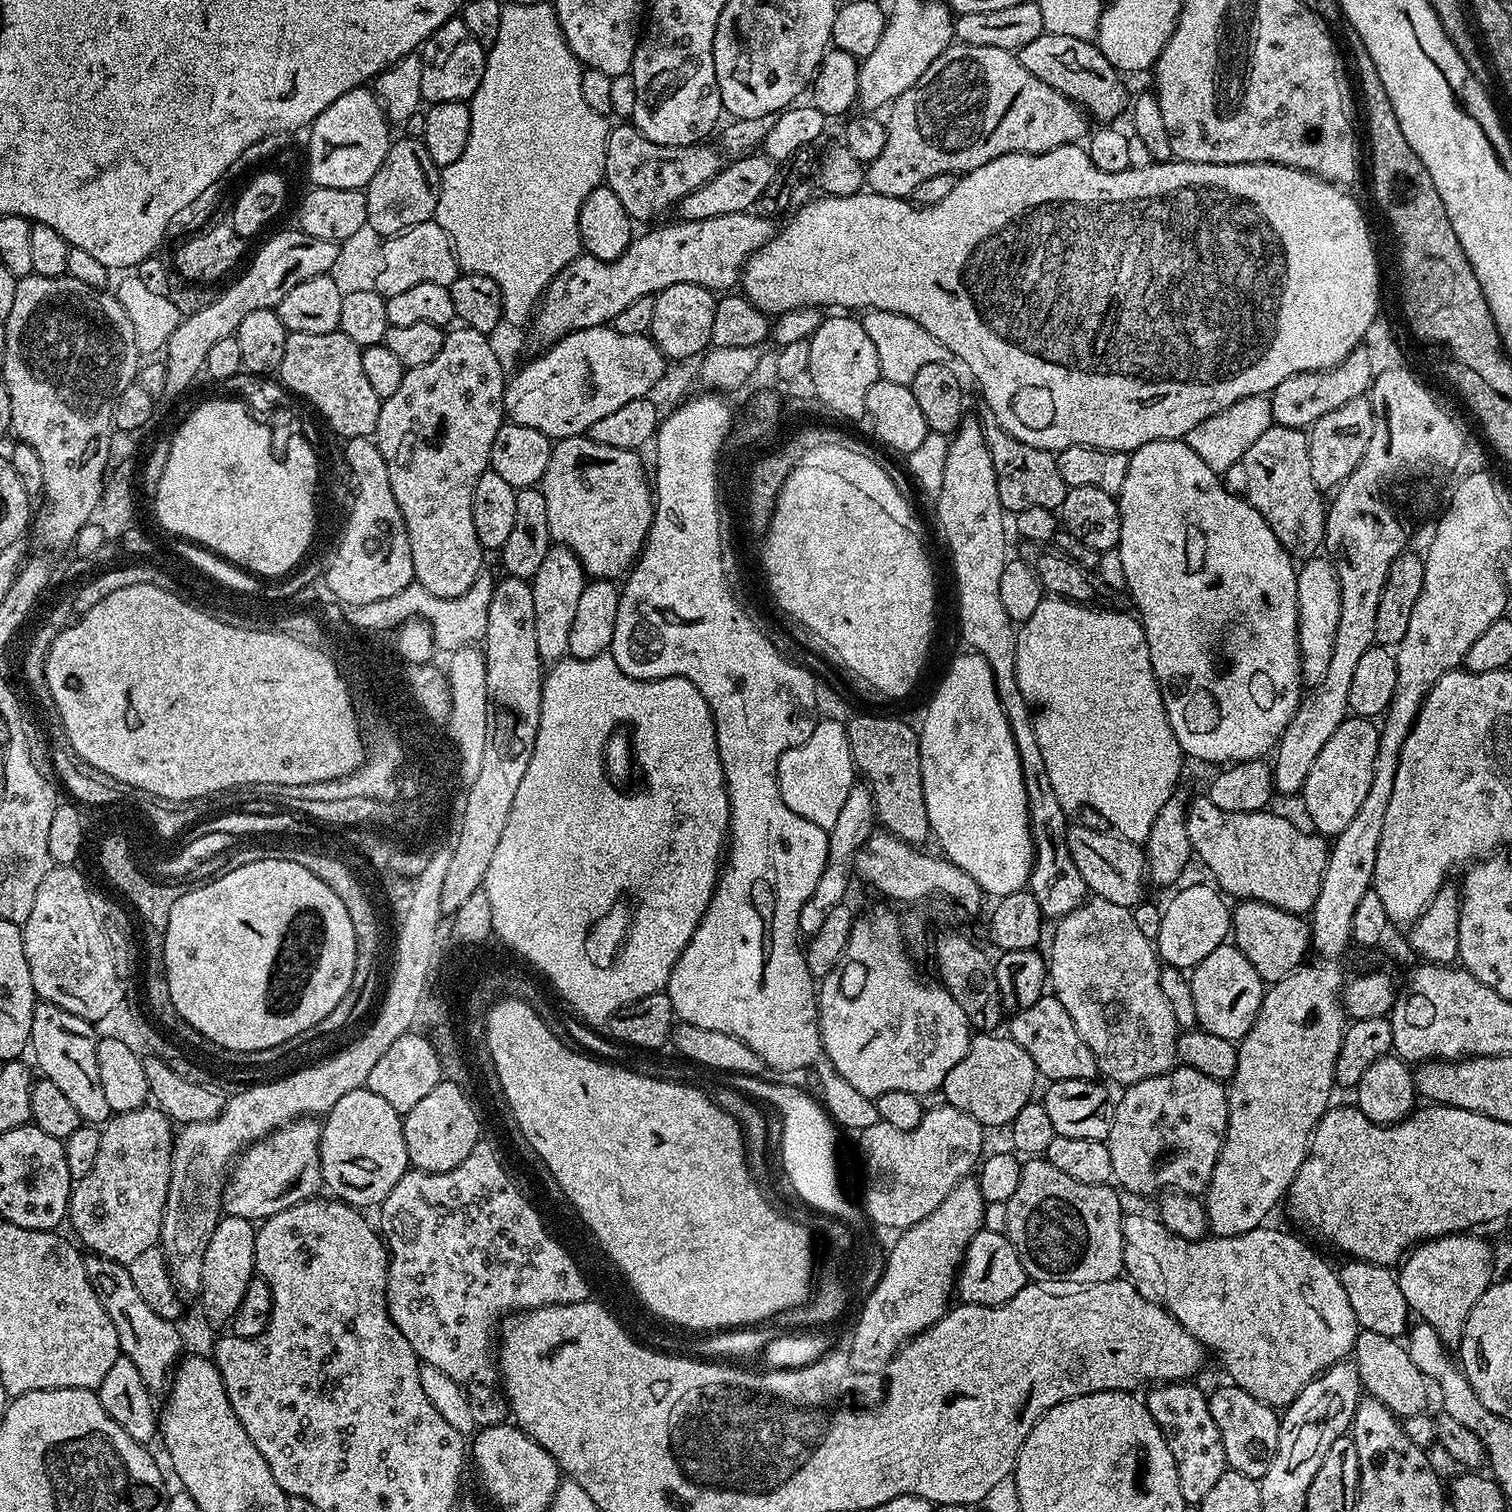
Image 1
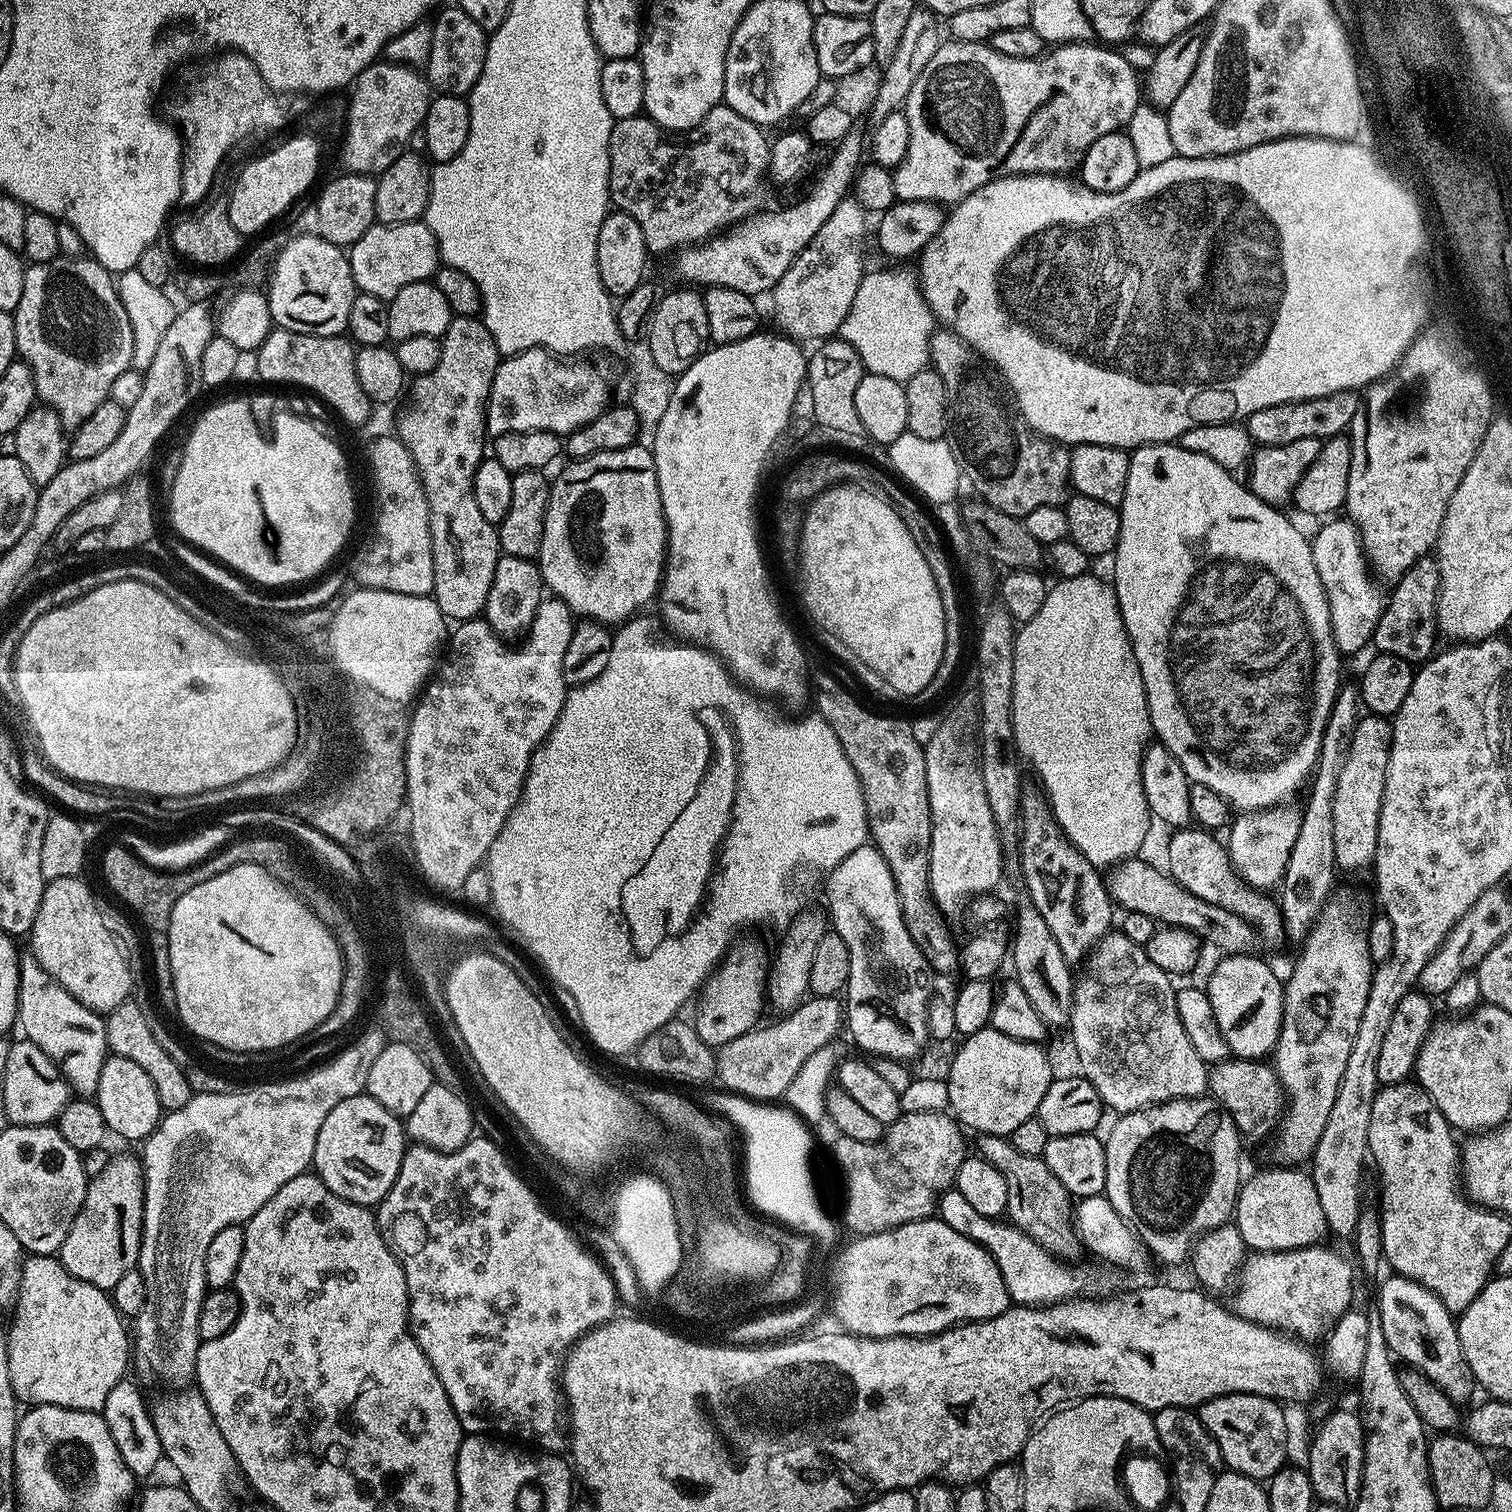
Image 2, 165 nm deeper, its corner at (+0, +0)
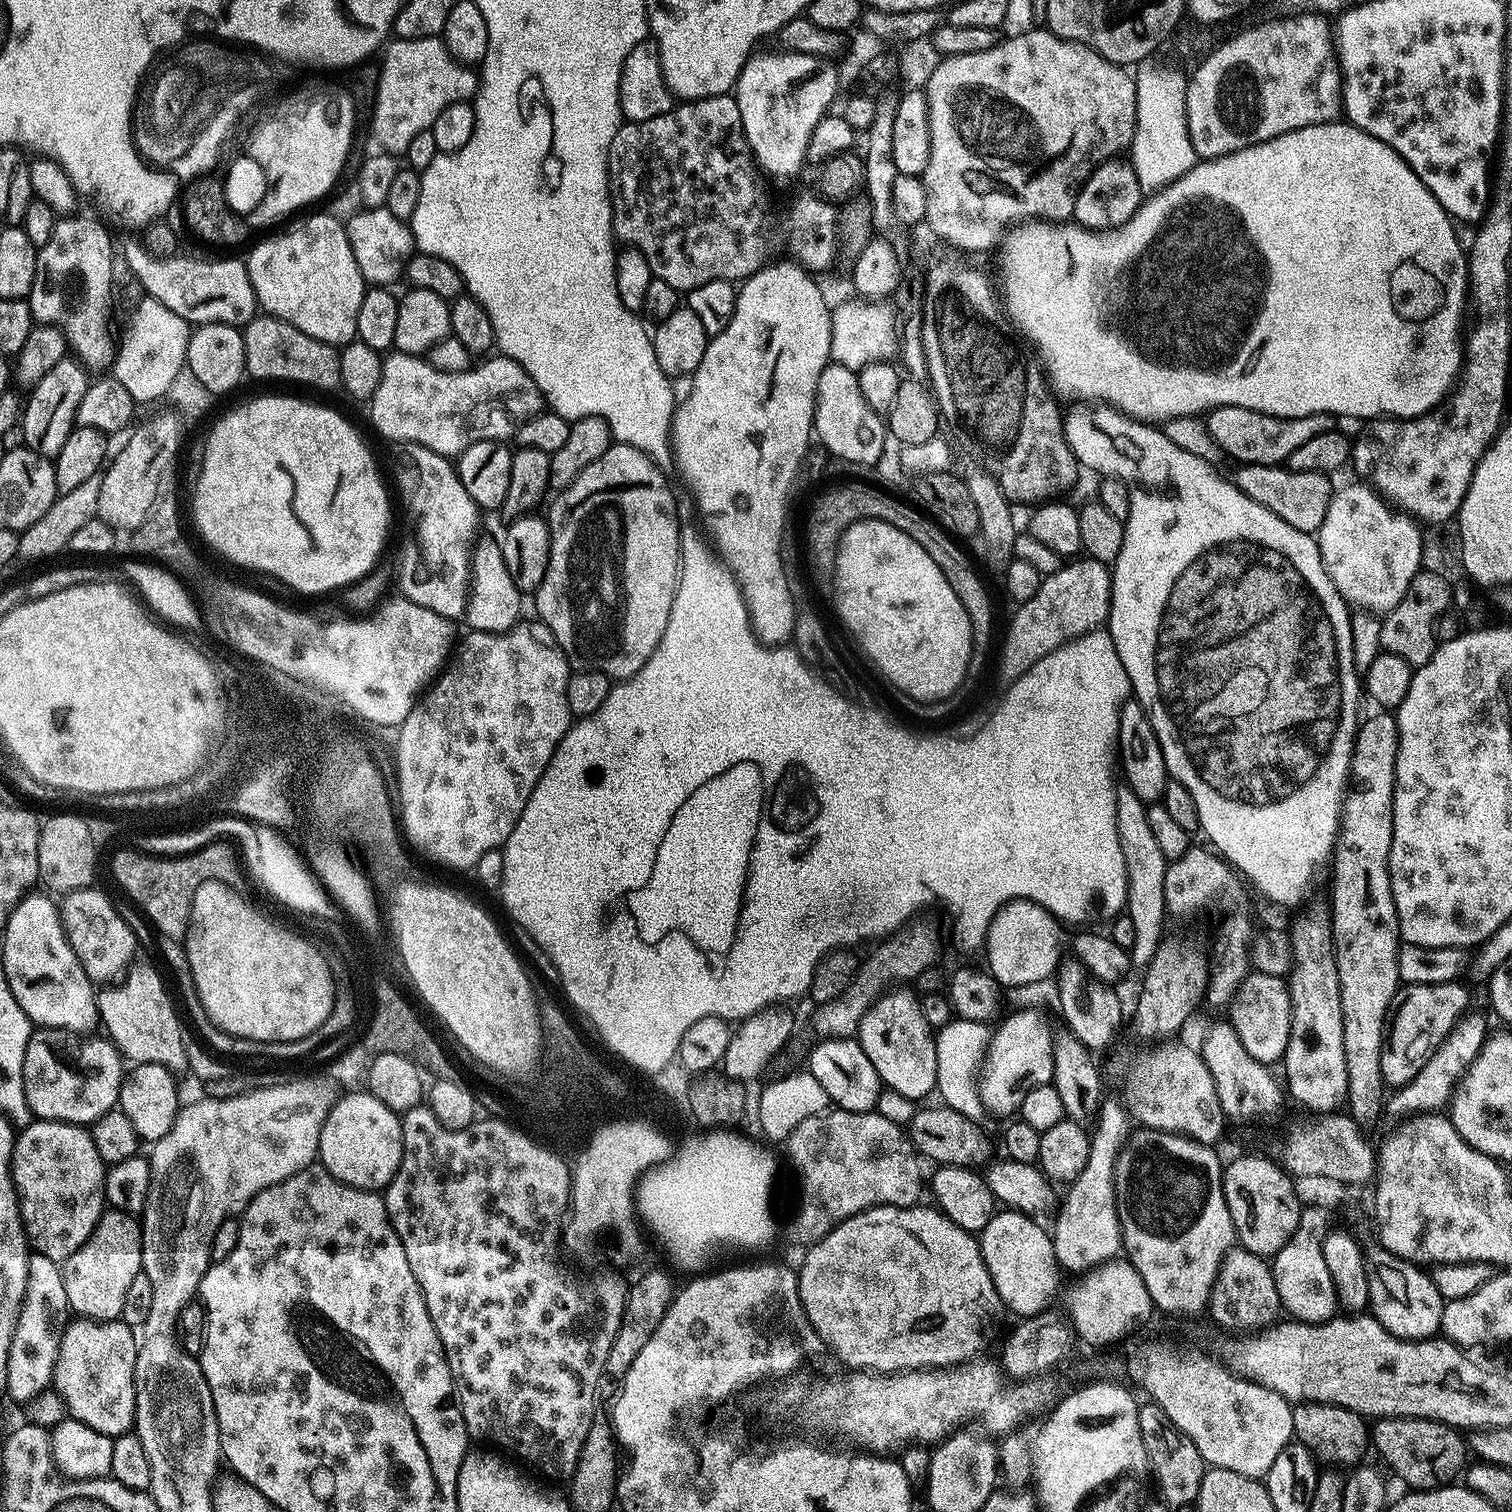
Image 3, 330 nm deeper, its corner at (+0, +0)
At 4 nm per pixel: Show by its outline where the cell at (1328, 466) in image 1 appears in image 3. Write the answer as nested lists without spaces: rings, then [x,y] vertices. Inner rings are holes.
[[[1245,464],[1237,467],[1234,482],[1254,502],[1266,506],[1282,522],[1290,522],[1294,530],[1302,530],[1309,534],[1319,533],[1322,522],[1326,518],[1326,510],[1332,501],[1334,484],[1322,472],[1290,472],[1284,466],[1266,464]]]

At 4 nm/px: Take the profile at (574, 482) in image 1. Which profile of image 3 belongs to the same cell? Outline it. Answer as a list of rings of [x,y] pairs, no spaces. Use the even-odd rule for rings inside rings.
[[[613,443],[612,447],[598,458],[598,462],[590,462],[586,470],[582,470],[570,482],[570,486],[559,489],[555,493],[556,501],[552,509],[546,513],[548,521],[548,533],[550,534],[550,554],[548,555],[548,569],[544,575],[544,581],[534,593],[536,599],[536,612],[539,623],[546,625],[554,634],[554,638],[560,643],[560,649],[565,656],[581,660],[581,665],[597,672],[605,672],[613,681],[628,680],[654,654],[654,650],[660,641],[660,635],[666,630],[666,622],[670,618],[670,610],[674,606],[676,586],[680,583],[680,516],[676,513],[676,500],[672,497],[672,488],[664,481],[660,473],[661,465],[652,457],[647,456],[641,448],[635,448],[629,444]]]

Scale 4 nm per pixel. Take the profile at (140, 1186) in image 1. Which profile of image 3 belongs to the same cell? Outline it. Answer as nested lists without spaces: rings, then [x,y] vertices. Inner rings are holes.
[[[106,1210],[94,1226],[90,1238],[70,1258],[63,1261],[62,1271],[68,1307],[77,1317],[92,1320],[119,1320],[122,1314],[122,1302],[126,1298],[126,1289],[130,1282],[142,1270],[142,1238],[140,1237],[141,1221],[131,1212]]]

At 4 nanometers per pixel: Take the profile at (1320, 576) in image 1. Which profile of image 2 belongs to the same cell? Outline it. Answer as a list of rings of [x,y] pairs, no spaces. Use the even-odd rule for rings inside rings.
[[[1332,518],[1311,537],[1312,557],[1318,570],[1318,578],[1330,606],[1330,622],[1336,644],[1341,653],[1360,652],[1372,644],[1372,635],[1378,626],[1378,618],[1384,613],[1385,597],[1376,589],[1370,561],[1365,555],[1364,544],[1356,525],[1347,518]]]

